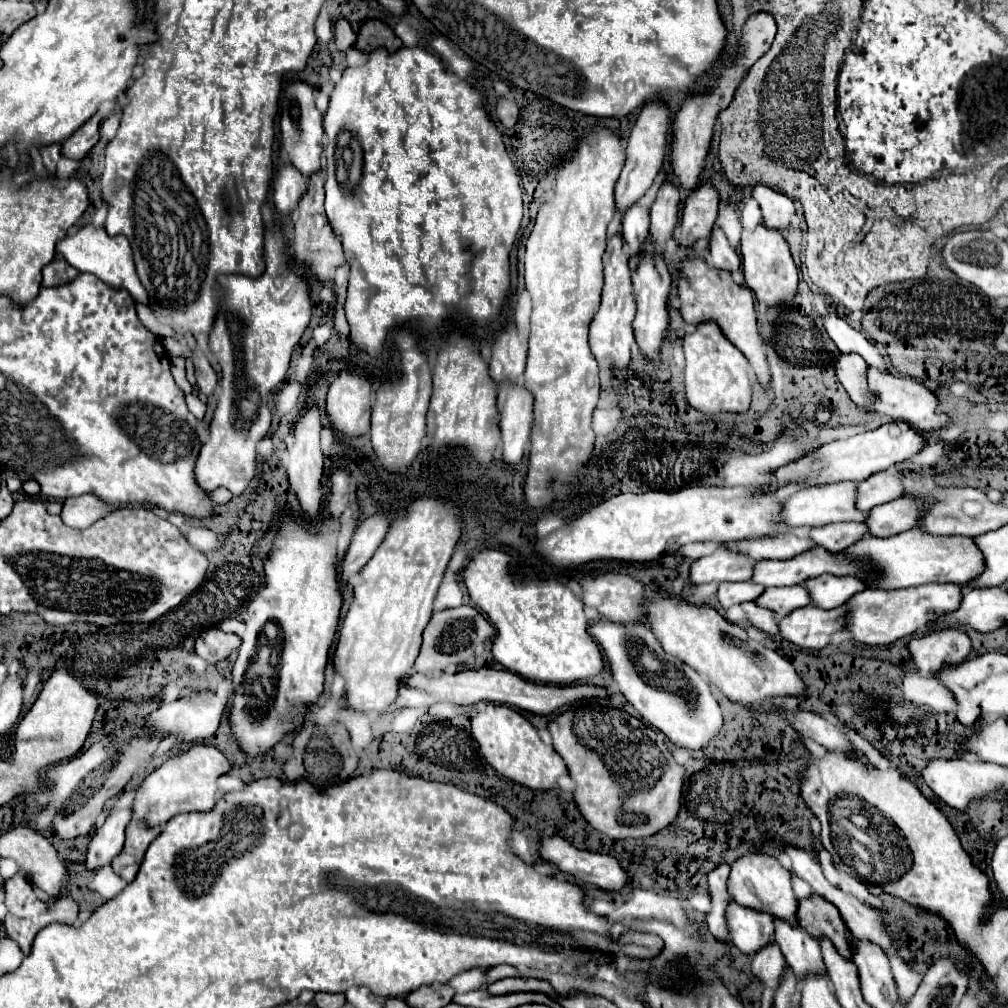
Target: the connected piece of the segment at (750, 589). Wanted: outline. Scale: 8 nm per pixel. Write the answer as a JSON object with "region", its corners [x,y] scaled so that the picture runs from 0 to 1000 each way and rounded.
{"region":[[[718,577],[712,583],[712,597],[716,603],[724,603],[726,599],[736,599],[752,593],[754,587],[758,587],[758,583],[746,577]]]}

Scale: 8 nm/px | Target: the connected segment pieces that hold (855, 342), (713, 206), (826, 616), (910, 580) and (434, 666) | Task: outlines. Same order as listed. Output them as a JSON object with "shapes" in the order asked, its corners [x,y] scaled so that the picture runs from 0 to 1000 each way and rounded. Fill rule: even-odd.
{"shapes":[[[[817,312],[817,323],[821,333],[827,337],[827,341],[833,345],[833,349],[849,349],[853,351],[861,363],[869,363],[873,369],[881,369],[879,355],[873,351],[867,339],[863,339],[855,329],[841,323],[835,315],[827,312]]],[[[704,183],[692,185],[685,190],[679,202],[677,220],[669,228],[669,236],[675,244],[687,246],[690,238],[704,234],[712,214],[712,200],[712,190]]],[[[812,601],[790,603],[774,613],[774,631],[796,643],[817,643],[823,629],[835,625],[839,603],[812,605]]],[[[901,526],[883,534],[855,534],[833,548],[835,554],[845,554],[857,562],[851,573],[861,583],[889,585],[915,579],[956,579],[968,573],[976,565],[976,556],[972,546],[964,542],[962,534],[925,534],[917,526]]],[[[454,601],[438,607],[431,607],[423,627],[417,651],[413,655],[413,665],[440,665],[444,661],[454,661],[464,657],[470,651],[470,645],[490,633],[488,619],[470,603],[470,601]]]]}

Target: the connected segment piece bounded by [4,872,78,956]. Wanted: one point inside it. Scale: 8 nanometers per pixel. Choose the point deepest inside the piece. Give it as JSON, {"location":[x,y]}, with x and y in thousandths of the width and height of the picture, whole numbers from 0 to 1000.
{"location":[27,907]}

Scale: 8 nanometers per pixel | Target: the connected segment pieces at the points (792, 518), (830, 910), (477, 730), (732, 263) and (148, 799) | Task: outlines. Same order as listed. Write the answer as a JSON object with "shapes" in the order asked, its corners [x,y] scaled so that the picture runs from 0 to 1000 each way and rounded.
{"shapes":[[[[829,478],[812,484],[798,484],[776,498],[774,518],[778,518],[778,522],[782,524],[794,524],[794,522],[806,524],[806,522],[819,522],[823,518],[839,518],[839,516],[855,518],[857,508],[851,508],[847,504],[847,494],[849,494],[849,480],[845,478]]],[[[804,889],[792,893],[792,905],[790,915],[802,923],[810,933],[813,929],[821,929],[833,946],[843,950],[843,937],[841,937],[841,921],[837,919],[837,913],[833,911],[833,905],[829,905],[829,899],[819,895],[813,889]]],[[[474,698],[474,708],[468,712],[468,730],[474,736],[482,754],[502,772],[534,786],[552,782],[556,770],[563,768],[563,762],[556,748],[538,736],[534,724],[510,702],[500,698]]],[[[710,224],[704,234],[704,252],[706,252],[706,264],[710,268],[728,270],[734,266],[734,254],[732,250],[722,242],[718,230]]],[[[192,738],[187,744],[169,750],[137,780],[131,796],[131,813],[145,815],[147,819],[163,819],[171,810],[179,806],[208,804],[216,792],[214,774],[226,764],[228,764],[228,756],[224,754],[224,750],[216,742],[206,738]]]]}

